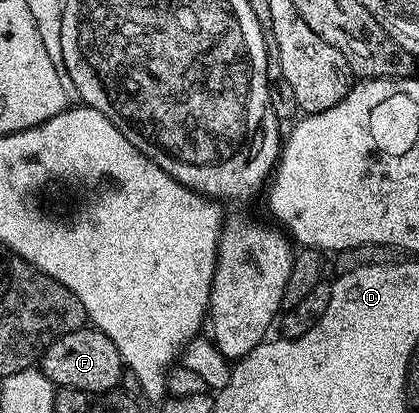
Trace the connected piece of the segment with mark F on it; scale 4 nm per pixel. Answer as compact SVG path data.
M72 329L44 349L37 367L48 384L82 393L104 393L112 390L120 382L121 360L115 353L115 346L99 331L86 330Z

